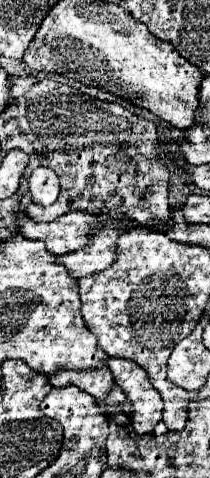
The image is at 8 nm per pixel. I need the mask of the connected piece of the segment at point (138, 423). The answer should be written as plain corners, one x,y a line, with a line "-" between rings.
108,358
108,368
114,374
116,384
120,386
120,390
126,394
128,402
132,404
130,408
130,420
132,420
132,428
136,434
152,434
156,424
162,420
162,400
160,394
154,390
154,386
148,380
148,374
138,366
132,364
132,360
124,360
124,358

